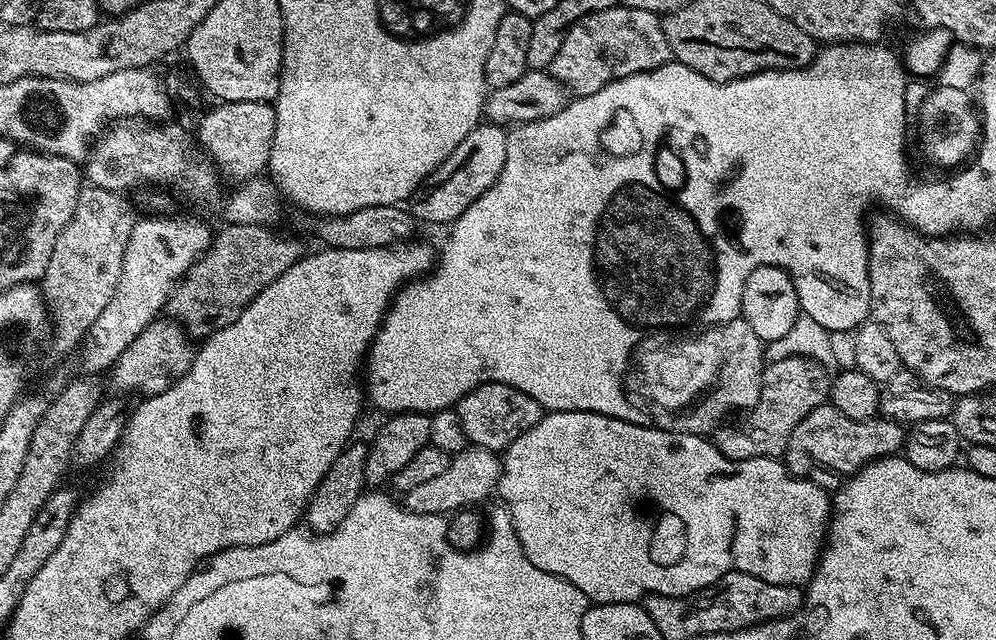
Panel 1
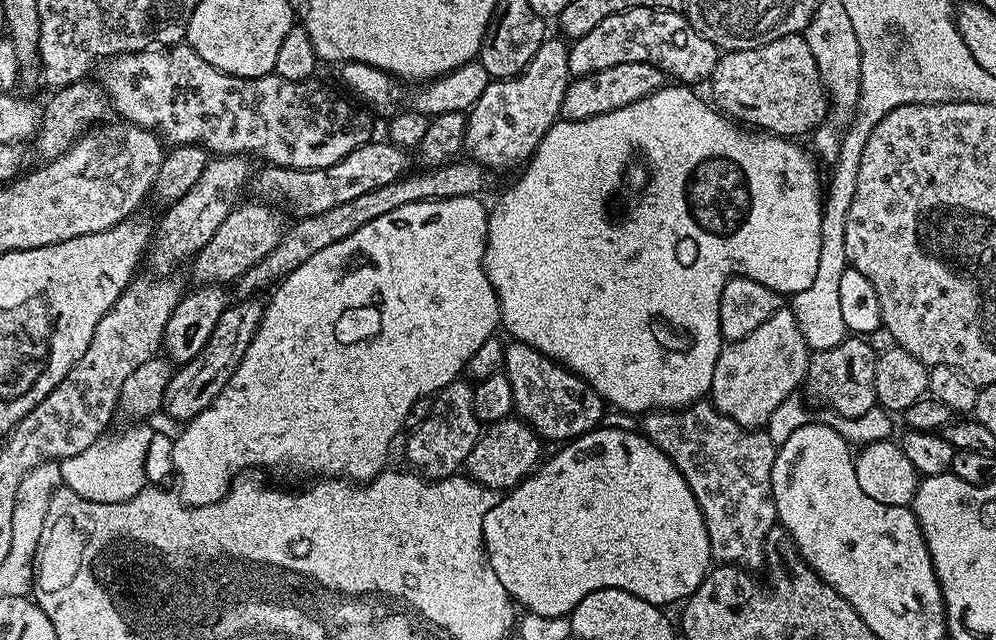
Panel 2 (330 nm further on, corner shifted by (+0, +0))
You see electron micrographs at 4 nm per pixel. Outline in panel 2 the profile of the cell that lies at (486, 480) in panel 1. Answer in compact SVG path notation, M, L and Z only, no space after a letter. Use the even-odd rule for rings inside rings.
M519 418L499 420L481 431L466 461L466 472L475 483L489 490L511 490L541 463L541 437Z

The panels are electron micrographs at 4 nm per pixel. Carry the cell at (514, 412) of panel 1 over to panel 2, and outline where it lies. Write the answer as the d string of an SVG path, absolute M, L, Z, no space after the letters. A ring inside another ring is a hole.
M512 342L504 350L504 370L514 392L514 412L519 419L548 440L567 442L601 427L606 402L575 372L543 356L528 344Z

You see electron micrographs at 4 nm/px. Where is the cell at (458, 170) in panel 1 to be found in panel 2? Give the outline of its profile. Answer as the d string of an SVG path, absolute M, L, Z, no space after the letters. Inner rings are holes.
M545 39L538 54L534 54L532 61L517 76L512 76L508 80L492 80L485 83L482 98L478 98L476 103L471 105L470 111L467 113L468 125L466 126L463 151L469 152L467 155L475 163L481 164L485 170L512 168L515 164L523 165L531 160L532 153L536 151L542 138L550 130L550 126L560 119L562 98L570 83L568 75L569 45L563 39L555 39Z

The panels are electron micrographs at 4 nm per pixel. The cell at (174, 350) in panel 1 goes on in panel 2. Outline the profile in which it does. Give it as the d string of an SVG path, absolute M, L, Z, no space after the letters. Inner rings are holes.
M460 158L450 164L444 164L441 168L421 171L421 176L405 174L399 180L390 182L390 186L378 186L354 198L354 202L342 202L342 206L333 206L331 210L322 210L322 214L313 216L302 216L295 221L296 225L289 227L281 236L278 246L262 258L246 274L235 281L236 296L240 298L252 298L263 288L271 289L273 285L284 279L306 258L314 258L318 250L326 250L326 246L334 246L334 242L342 242L342 238L350 238L354 230L366 226L366 222L374 222L374 218L382 218L382 214L390 214L390 210L398 210L398 206L406 206L410 202L419 200L449 200L459 196L479 197L480 191L488 184L489 173L481 164L471 162L469 159Z

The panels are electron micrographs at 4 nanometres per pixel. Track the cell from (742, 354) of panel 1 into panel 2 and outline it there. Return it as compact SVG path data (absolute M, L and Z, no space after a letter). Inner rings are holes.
M781 306L773 316L766 318L766 322L762 322L762 326L758 326L758 330L750 330L746 338L733 340L727 346L721 347L720 357L714 366L710 402L719 412L726 414L726 418L738 422L738 426L763 429L774 410L782 406L784 399L793 395L799 384L801 387L805 383L809 359L810 349L799 330L795 314L791 307Z

